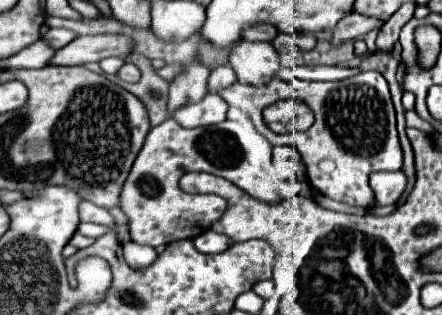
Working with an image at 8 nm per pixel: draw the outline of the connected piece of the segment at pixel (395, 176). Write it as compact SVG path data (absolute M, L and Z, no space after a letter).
M399 170L399 172L374 172L369 177L369 185L375 192L377 206L395 204L407 188L407 176L403 170Z

